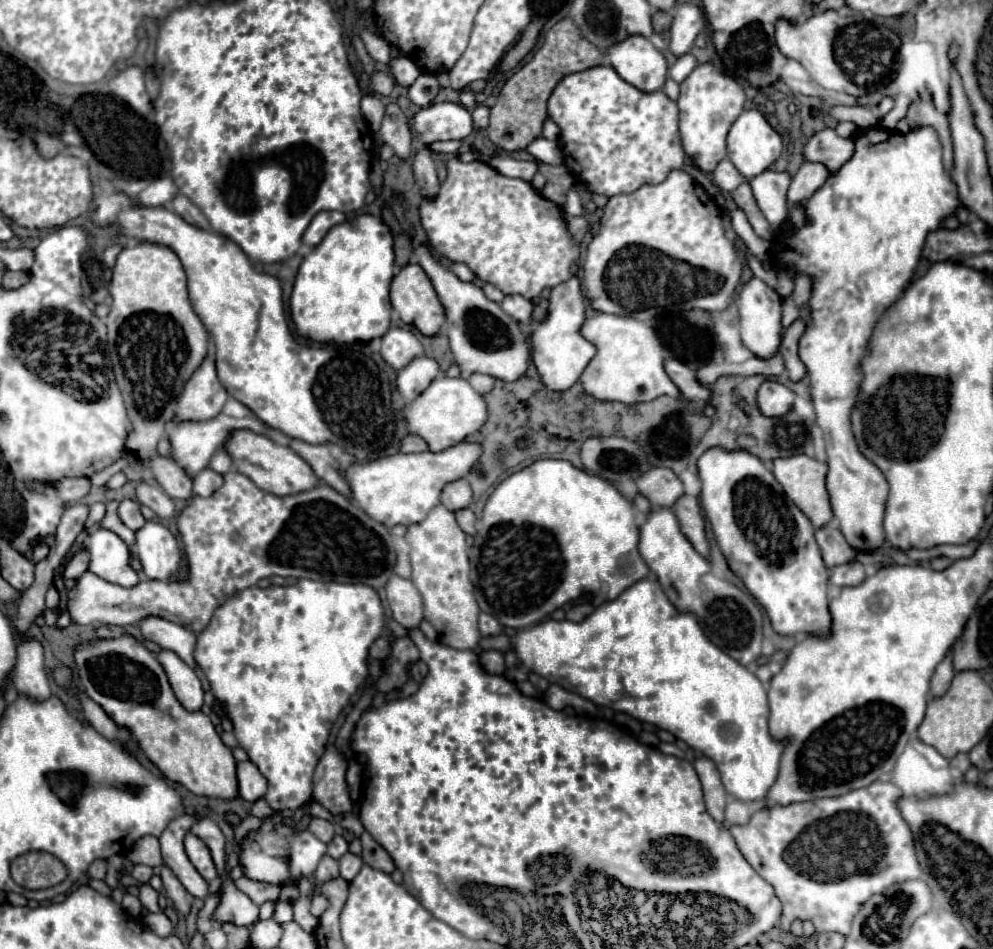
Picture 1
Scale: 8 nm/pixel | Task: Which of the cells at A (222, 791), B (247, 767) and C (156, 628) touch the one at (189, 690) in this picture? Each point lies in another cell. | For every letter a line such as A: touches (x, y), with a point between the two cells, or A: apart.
A: touches (171, 687)
B: apart
C: touches (179, 657)

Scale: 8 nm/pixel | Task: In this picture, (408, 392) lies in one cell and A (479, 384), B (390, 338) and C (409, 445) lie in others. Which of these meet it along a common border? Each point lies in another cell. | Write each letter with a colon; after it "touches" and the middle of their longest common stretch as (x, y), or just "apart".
A: apart
B: touches (411, 360)
C: apart

